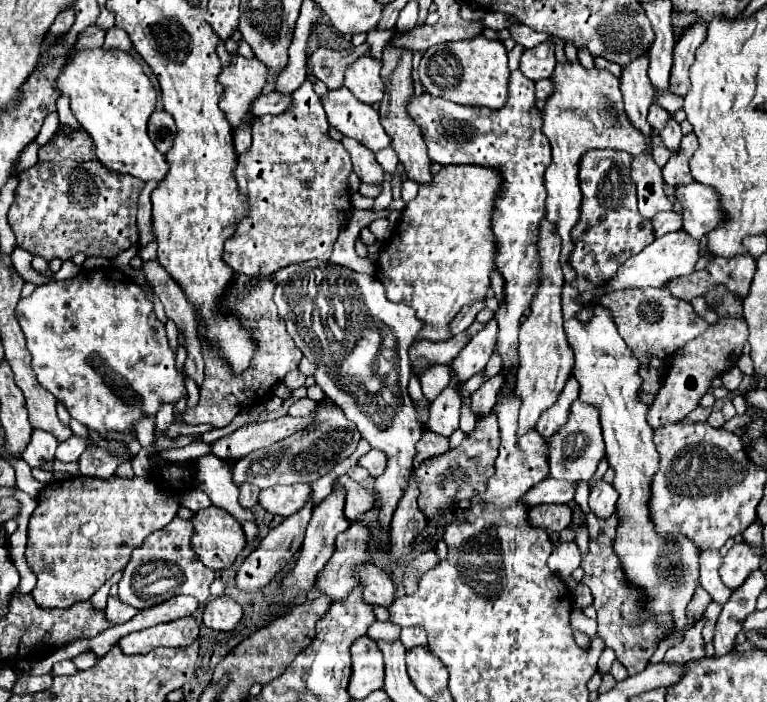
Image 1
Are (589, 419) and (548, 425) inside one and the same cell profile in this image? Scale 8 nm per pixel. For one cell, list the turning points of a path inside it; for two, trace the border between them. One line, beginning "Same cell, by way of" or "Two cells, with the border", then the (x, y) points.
Two cells, with the border (547, 444), (552, 441), (553, 434), (556, 434), (557, 430), (560, 430), (561, 426), (565, 425), (573, 402), (579, 399)

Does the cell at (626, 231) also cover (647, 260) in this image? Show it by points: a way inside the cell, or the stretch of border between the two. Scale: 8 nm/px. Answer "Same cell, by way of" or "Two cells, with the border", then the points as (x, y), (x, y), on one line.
Two cells, with the border (605, 285), (617, 273), (617, 270), (620, 270), (625, 260), (642, 252), (650, 243), (654, 242), (656, 237)

